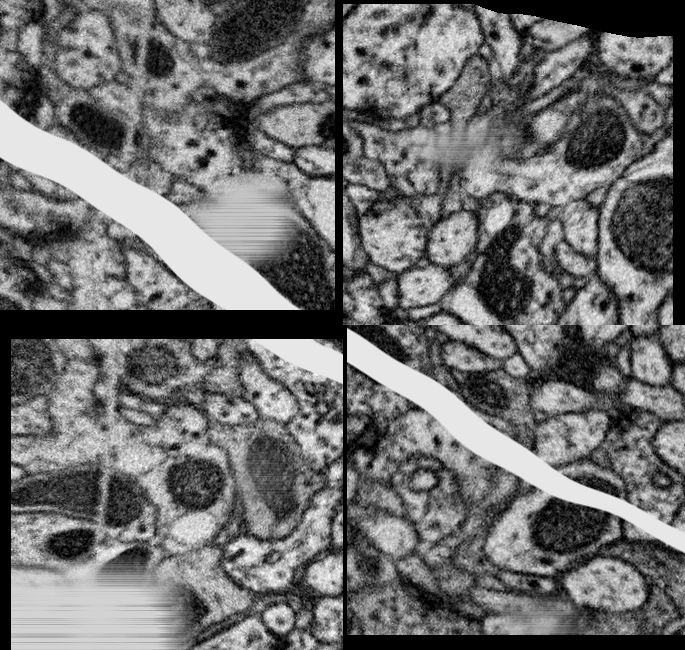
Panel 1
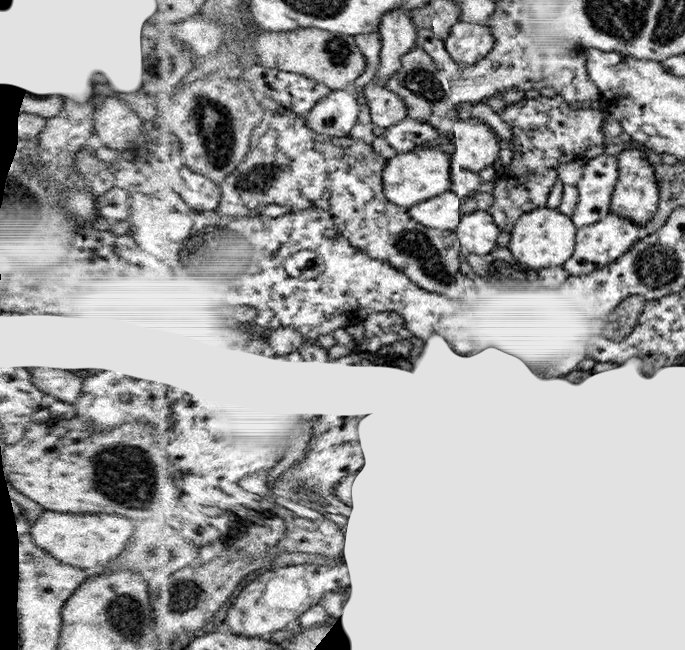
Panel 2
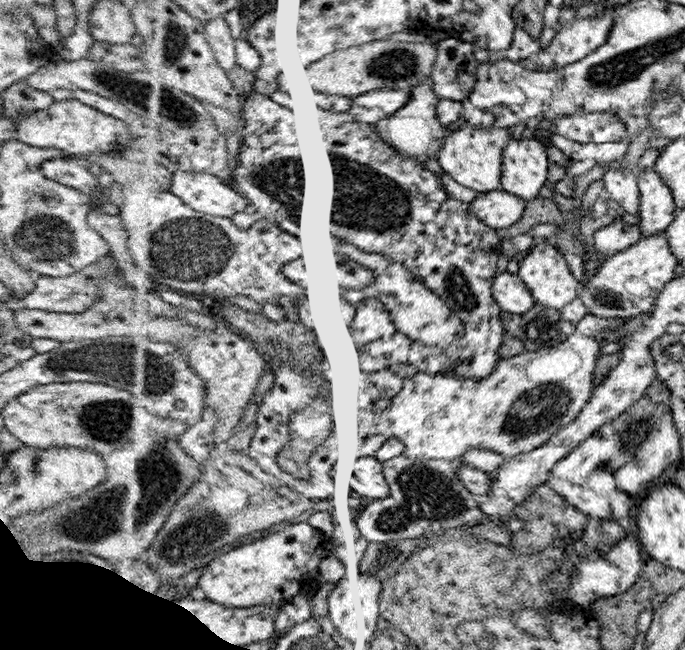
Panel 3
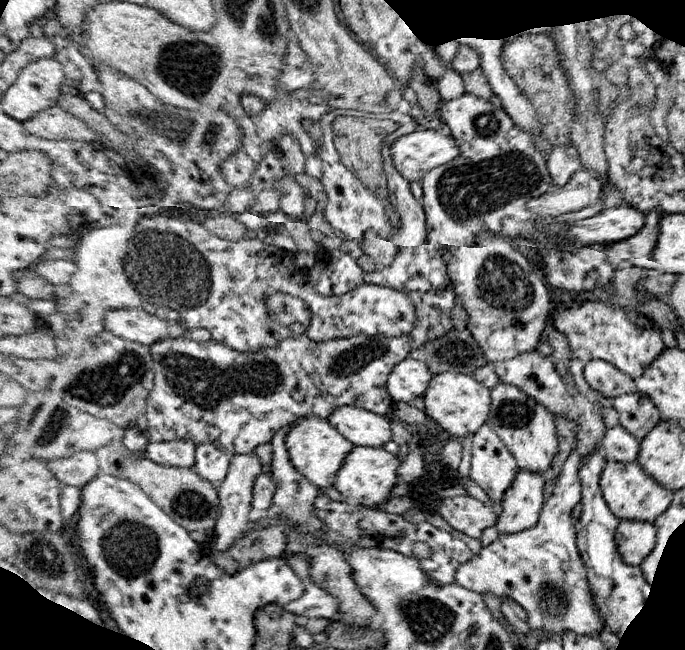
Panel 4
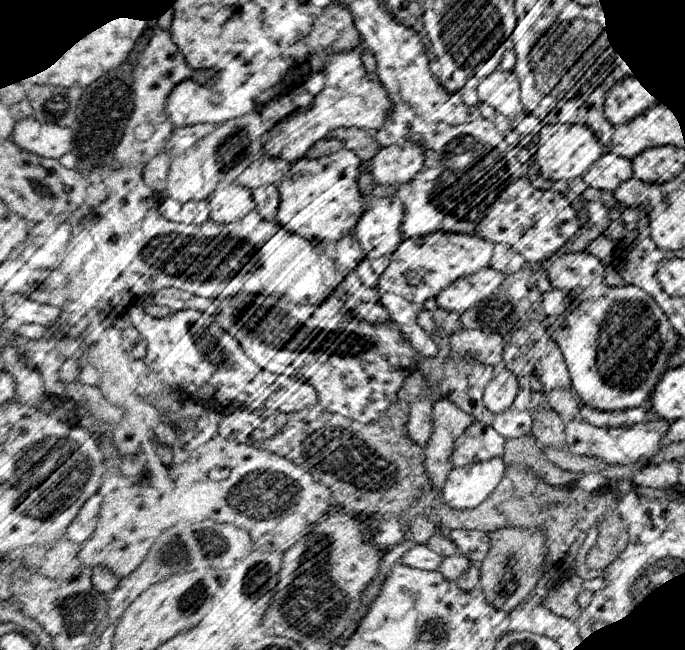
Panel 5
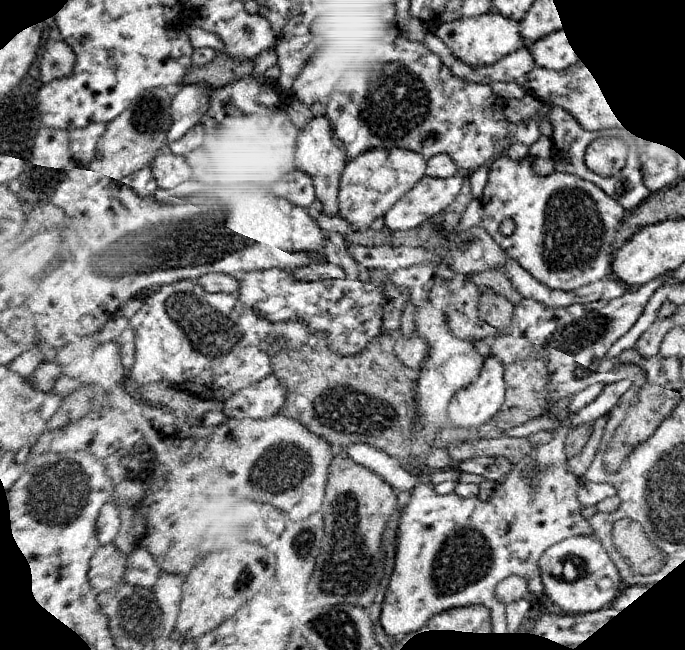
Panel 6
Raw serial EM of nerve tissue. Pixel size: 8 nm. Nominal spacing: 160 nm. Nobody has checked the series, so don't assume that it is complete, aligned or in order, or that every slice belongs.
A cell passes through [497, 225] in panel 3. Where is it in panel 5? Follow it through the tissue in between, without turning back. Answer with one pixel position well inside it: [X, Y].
[379, 231]

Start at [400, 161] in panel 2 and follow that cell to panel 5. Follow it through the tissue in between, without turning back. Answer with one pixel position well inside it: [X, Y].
[323, 201]

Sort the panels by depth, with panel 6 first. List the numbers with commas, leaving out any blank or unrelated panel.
6, 5, 1, 3, 4, 2

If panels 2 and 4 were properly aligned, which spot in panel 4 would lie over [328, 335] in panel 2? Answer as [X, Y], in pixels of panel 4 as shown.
[302, 239]

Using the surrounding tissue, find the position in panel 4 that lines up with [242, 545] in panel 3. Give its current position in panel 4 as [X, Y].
[355, 34]

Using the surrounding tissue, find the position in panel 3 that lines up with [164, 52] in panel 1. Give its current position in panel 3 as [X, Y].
[182, 17]

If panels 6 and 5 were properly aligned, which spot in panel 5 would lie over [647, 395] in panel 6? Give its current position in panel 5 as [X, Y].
[635, 497]

